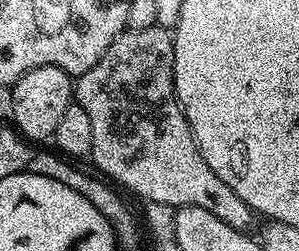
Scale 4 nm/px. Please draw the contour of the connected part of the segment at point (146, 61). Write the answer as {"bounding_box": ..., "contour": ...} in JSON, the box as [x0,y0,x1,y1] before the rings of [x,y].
{"bounding_box":[73,25,256,232],"contour":[[[159,25],[123,30],[108,52],[104,52],[104,56],[100,56],[100,60],[96,60],[88,72],[77,75],[73,87],[73,101],[84,108],[84,112],[88,112],[92,123],[89,161],[94,161],[107,174],[102,173],[111,183],[117,184],[123,191],[131,190],[139,194],[140,199],[147,202],[159,202],[173,208],[199,206],[212,212],[212,216],[224,220],[228,228],[243,232],[251,229],[249,226],[256,221],[253,208],[240,200],[240,196],[236,196],[236,192],[232,192],[232,188],[228,188],[228,184],[224,184],[224,180],[220,180],[220,176],[208,168],[186,113],[178,103],[178,93],[174,90],[174,35],[171,31]]]}

